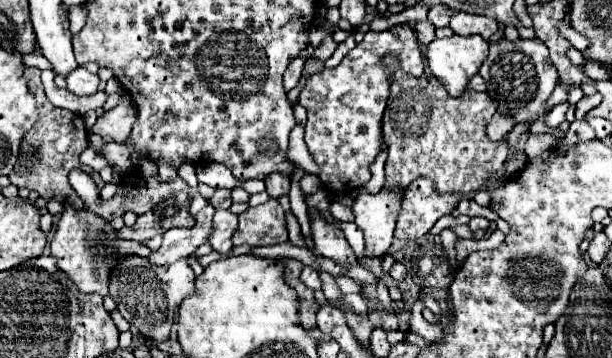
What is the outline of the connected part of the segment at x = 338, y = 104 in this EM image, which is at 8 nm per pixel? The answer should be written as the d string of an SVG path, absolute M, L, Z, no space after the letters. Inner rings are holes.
M403 23L381 33L367 31L363 41L357 43L337 67L323 69L311 75L305 89L299 95L299 103L307 109L305 143L309 147L313 161L321 169L319 179L323 181L323 185L331 185L331 181L339 177L339 183L343 183L347 191L349 187L359 187L361 181L371 179L369 167L381 153L381 119L389 97L387 71L379 63L379 59L387 53L399 55L401 67L407 73L415 73L415 77L423 75L423 51L417 43L411 25Z

